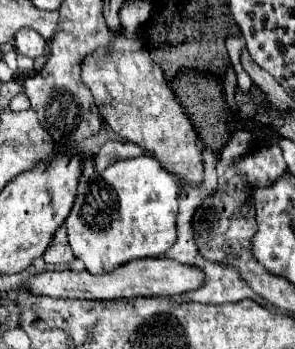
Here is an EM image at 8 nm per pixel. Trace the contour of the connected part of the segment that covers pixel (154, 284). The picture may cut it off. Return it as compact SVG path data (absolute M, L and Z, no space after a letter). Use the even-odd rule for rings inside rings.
M140 258L120 266L110 274L90 276L88 270L76 272L42 272L30 278L28 288L34 296L52 296L52 298L80 298L80 300L120 300L120 298L138 298L138 296L174 296L196 290L204 286L204 272L198 266L186 266L170 258Z

